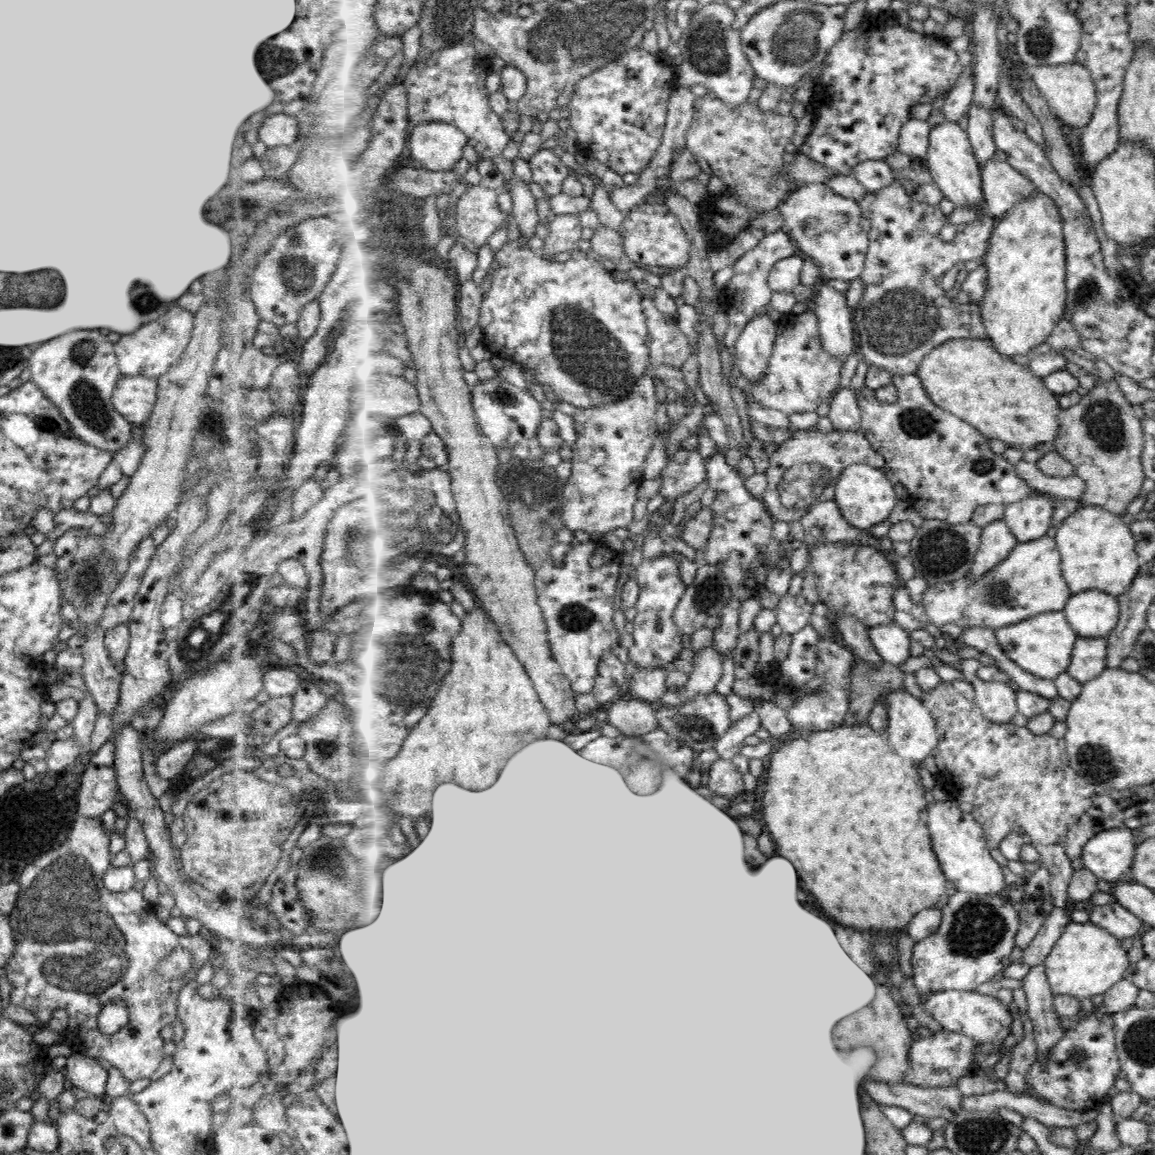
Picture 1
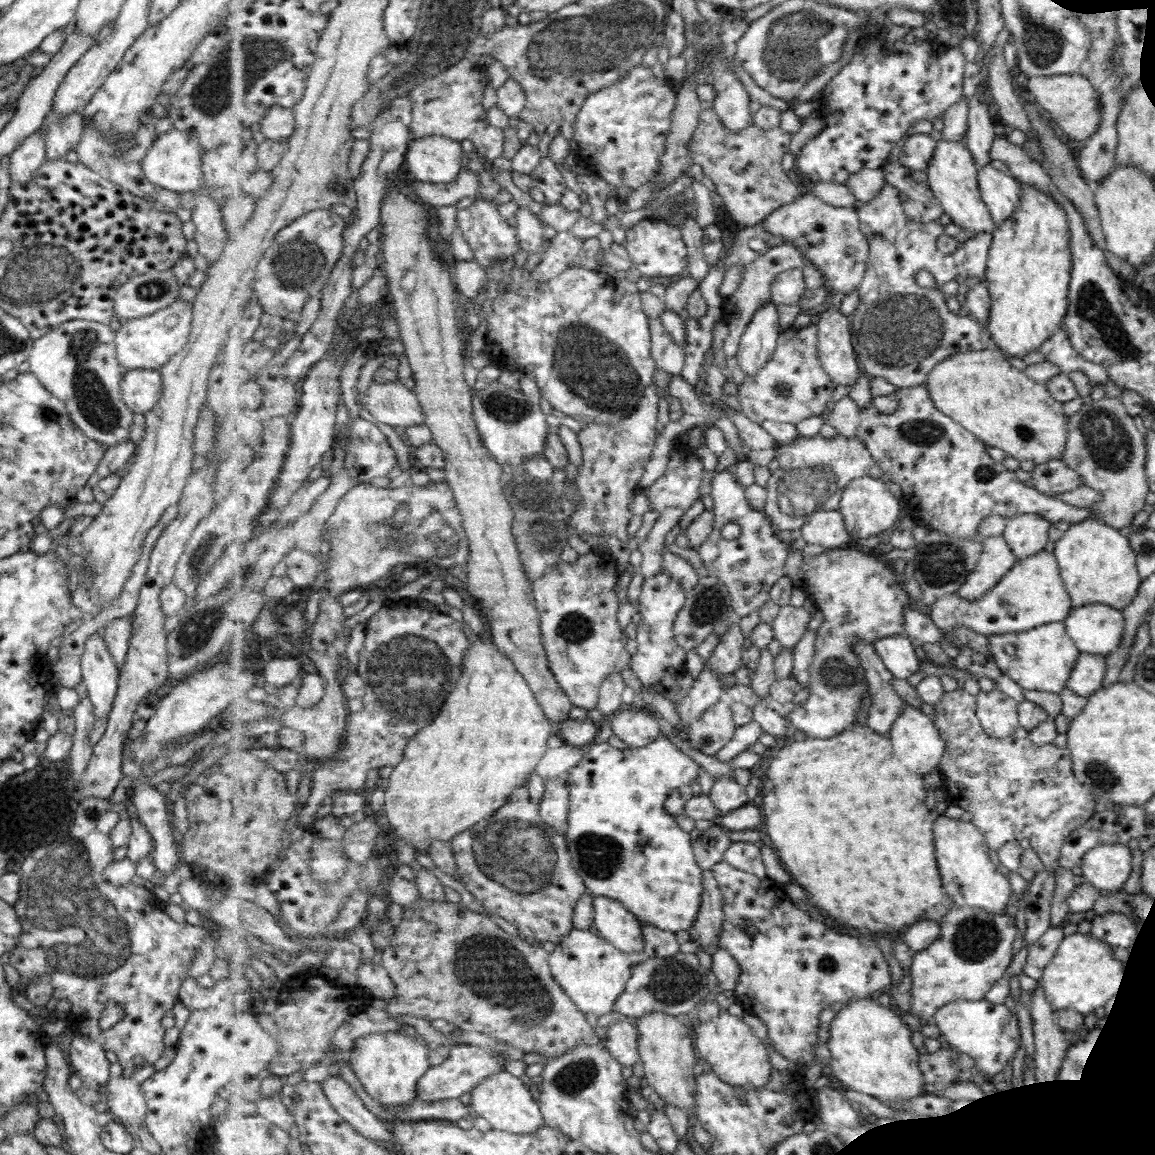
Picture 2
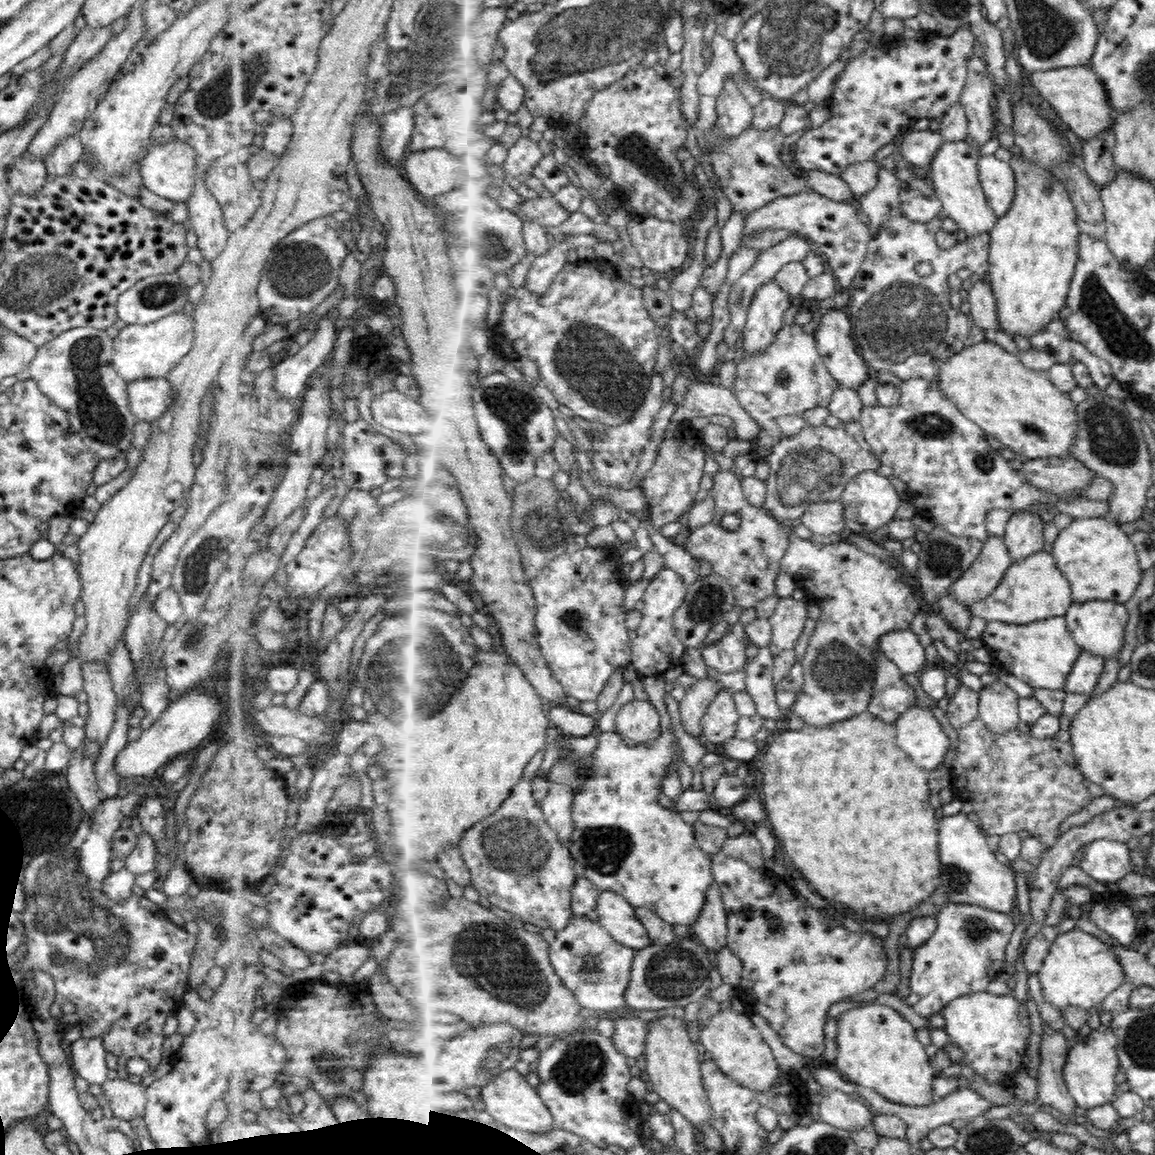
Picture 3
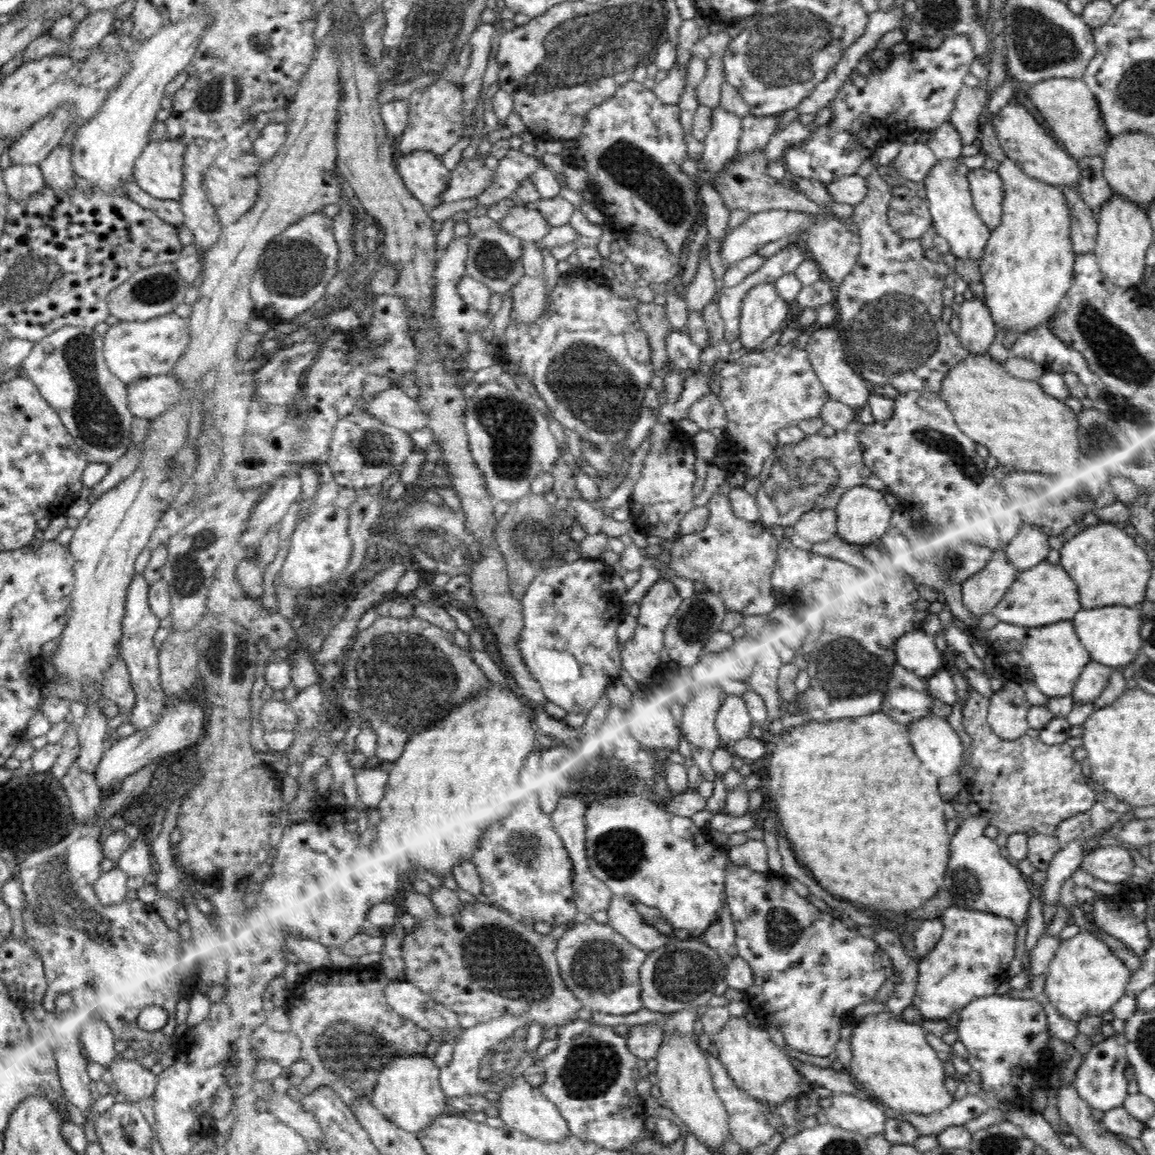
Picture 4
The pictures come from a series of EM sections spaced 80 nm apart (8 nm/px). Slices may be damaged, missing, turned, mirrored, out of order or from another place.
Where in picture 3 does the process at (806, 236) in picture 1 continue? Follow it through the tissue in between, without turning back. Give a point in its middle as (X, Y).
(844, 242)

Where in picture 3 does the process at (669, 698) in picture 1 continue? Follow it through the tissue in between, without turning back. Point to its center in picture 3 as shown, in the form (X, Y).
(697, 699)

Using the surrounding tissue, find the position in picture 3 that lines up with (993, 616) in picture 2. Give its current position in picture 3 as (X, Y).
(993, 609)

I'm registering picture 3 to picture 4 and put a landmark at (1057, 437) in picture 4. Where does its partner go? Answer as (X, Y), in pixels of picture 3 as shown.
(1066, 425)

